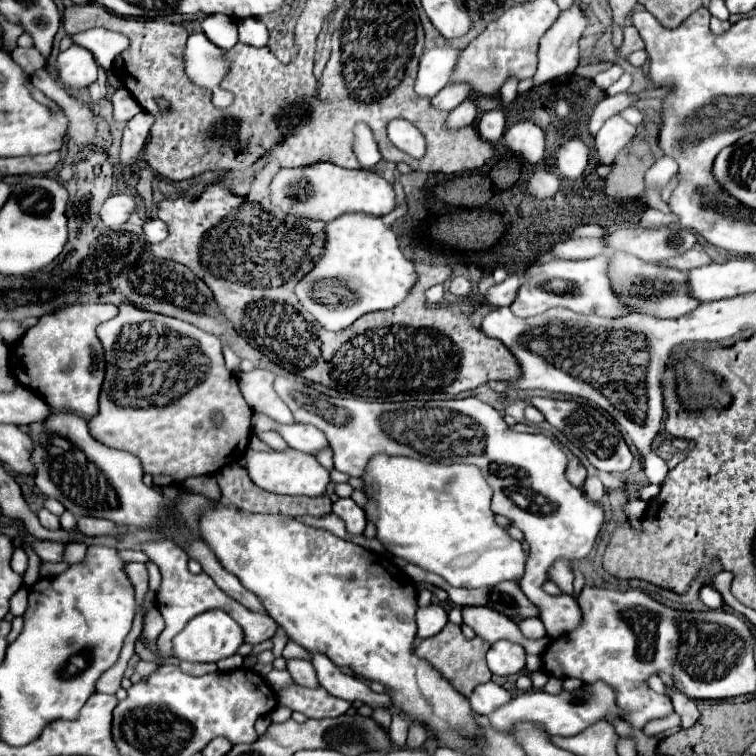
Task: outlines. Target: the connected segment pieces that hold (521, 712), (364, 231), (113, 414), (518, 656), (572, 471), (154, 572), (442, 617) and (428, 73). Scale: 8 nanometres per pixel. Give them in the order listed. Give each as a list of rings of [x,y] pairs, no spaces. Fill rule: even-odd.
[[[593,682],[593,684],[583,684],[581,690],[575,692],[567,692],[567,690],[561,690],[559,694],[547,694],[543,690],[521,692],[519,696],[513,698],[513,702],[489,714],[489,720],[495,730],[503,730],[503,732],[509,732],[509,728],[517,722],[529,720],[529,722],[543,724],[549,736],[575,736],[585,728],[593,726],[595,722],[607,720],[609,716],[621,718],[621,708],[615,702],[615,690],[609,684],[605,686],[605,682]]]
[[[349,212],[327,224],[325,254],[295,288],[299,302],[323,328],[339,332],[367,312],[389,310],[401,304],[409,294],[417,276],[411,260],[399,250],[399,240],[391,230],[393,222],[389,216]]]
[[[121,304],[119,316],[103,322],[97,328],[97,336],[105,346],[107,358],[107,376],[101,390],[101,412],[89,422],[91,434],[105,442],[109,448],[131,452],[141,460],[143,472],[153,476],[153,484],[169,486],[181,484],[191,476],[207,476],[221,470],[225,464],[231,464],[235,450],[239,446],[239,460],[243,458],[249,442],[251,430],[251,408],[247,406],[241,390],[237,386],[235,374],[231,374],[223,364],[221,342],[211,334],[199,330],[197,326],[163,316],[157,312],[141,310],[135,304]],[[191,372],[203,372],[203,378],[191,378]],[[167,380],[173,380],[171,386],[165,386]],[[213,412],[223,412],[225,420],[221,426],[211,422]]]
[[[497,640],[487,652],[487,664],[497,676],[519,674],[525,668],[525,648],[509,640]]]
[[[567,452],[567,456],[569,456],[569,464],[567,464],[565,476],[567,476],[567,480],[569,480],[573,486],[583,488],[583,482],[585,482],[585,478],[587,478],[587,470],[585,470],[585,466],[579,462],[579,458],[577,458],[573,452]]]
[[[147,562],[146,567],[149,574],[149,588],[154,593],[158,590],[161,583],[161,573],[159,568],[153,562]]]
[[[425,606],[419,608],[417,612],[417,626],[419,626],[419,638],[429,638],[435,636],[437,632],[443,630],[447,624],[447,612],[441,606]]]
[[[437,46],[425,50],[419,62],[419,74],[415,80],[415,90],[421,96],[435,96],[451,78],[461,48],[455,46]]]

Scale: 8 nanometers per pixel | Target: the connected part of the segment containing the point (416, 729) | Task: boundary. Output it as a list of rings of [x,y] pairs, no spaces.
[[[411,726],[409,736],[407,736],[407,748],[421,748],[423,742],[427,740],[427,732],[421,726]]]

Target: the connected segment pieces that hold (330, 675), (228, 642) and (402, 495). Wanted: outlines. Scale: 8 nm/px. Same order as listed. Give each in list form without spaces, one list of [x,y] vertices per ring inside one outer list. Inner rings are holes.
[[[311,652],[311,664],[313,664],[315,672],[317,672],[319,686],[325,688],[329,694],[333,694],[337,698],[343,698],[347,702],[361,700],[363,704],[369,704],[371,708],[375,708],[375,706],[393,708],[387,694],[375,694],[359,678],[355,678],[355,676],[351,678],[351,676],[343,674],[325,654]]]
[[[207,610],[205,614],[199,614],[193,618],[175,638],[173,638],[173,656],[177,660],[187,662],[219,662],[227,656],[233,656],[237,648],[243,644],[241,626],[229,618],[223,610]]]
[[[375,454],[363,480],[364,494],[369,492],[367,518],[377,528],[377,540],[397,558],[407,560],[423,570],[443,576],[451,586],[457,588],[481,588],[495,586],[503,580],[515,580],[523,576],[527,556],[522,543],[513,540],[505,528],[501,528],[491,516],[493,490],[477,466],[471,464],[439,464],[423,462],[419,458]]]

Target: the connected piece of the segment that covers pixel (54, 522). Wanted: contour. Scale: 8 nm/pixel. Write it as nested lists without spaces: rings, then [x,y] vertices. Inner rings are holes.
[[[41,508],[41,510],[37,512],[37,516],[39,516],[41,526],[45,526],[45,528],[49,528],[49,530],[59,530],[59,528],[61,528],[61,526],[59,526],[59,518],[57,518],[55,514],[51,514],[47,508]]]

